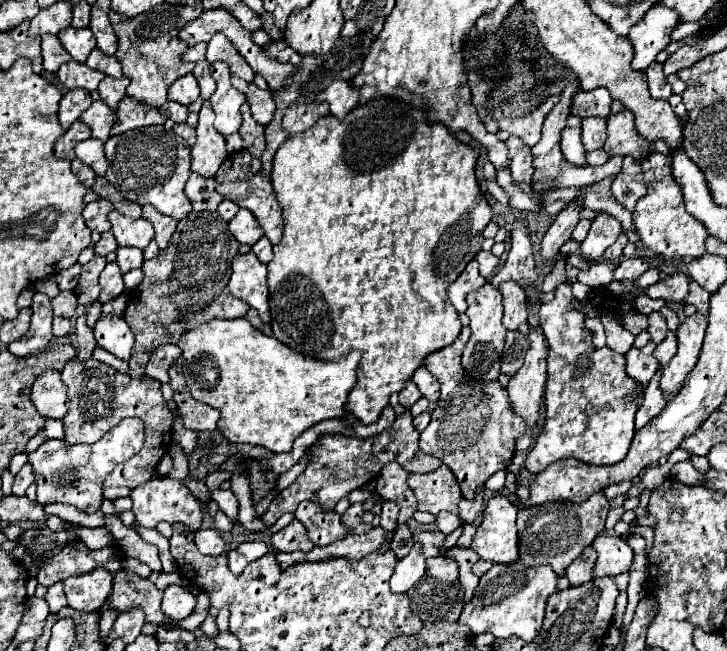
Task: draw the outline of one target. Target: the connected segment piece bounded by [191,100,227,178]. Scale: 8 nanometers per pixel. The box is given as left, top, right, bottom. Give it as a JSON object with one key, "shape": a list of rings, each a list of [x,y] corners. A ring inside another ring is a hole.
{"shape":[[[205,100],[203,108],[199,112],[199,126],[197,126],[197,142],[191,150],[191,172],[197,172],[201,176],[215,176],[215,172],[219,170],[221,162],[227,156],[225,150],[225,138],[221,136],[221,132],[215,130],[213,126],[215,114],[211,110],[211,104]]]}

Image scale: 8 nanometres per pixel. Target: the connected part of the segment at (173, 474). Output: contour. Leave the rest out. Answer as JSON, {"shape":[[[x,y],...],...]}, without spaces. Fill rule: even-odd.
{"shape":[[[174,441],[173,446],[169,447],[170,456],[173,460],[173,468],[169,473],[169,477],[177,479],[184,483],[185,478],[189,474],[188,457],[183,454],[181,445]]]}

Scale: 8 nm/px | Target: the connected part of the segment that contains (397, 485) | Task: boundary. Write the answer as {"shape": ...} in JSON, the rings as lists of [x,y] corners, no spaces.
{"shape":[[[385,464],[387,468],[379,472],[375,484],[377,494],[385,500],[393,500],[399,506],[399,524],[407,522],[413,512],[417,510],[417,496],[413,496],[413,490],[407,484],[409,472],[405,472],[399,464]]]}

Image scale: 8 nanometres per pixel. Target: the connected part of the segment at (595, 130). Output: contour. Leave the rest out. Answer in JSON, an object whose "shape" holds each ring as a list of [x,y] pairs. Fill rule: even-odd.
{"shape":[[[589,116],[583,118],[581,122],[581,138],[583,138],[583,146],[587,150],[595,150],[595,148],[603,148],[605,138],[607,138],[607,120],[601,120],[599,116]]]}

